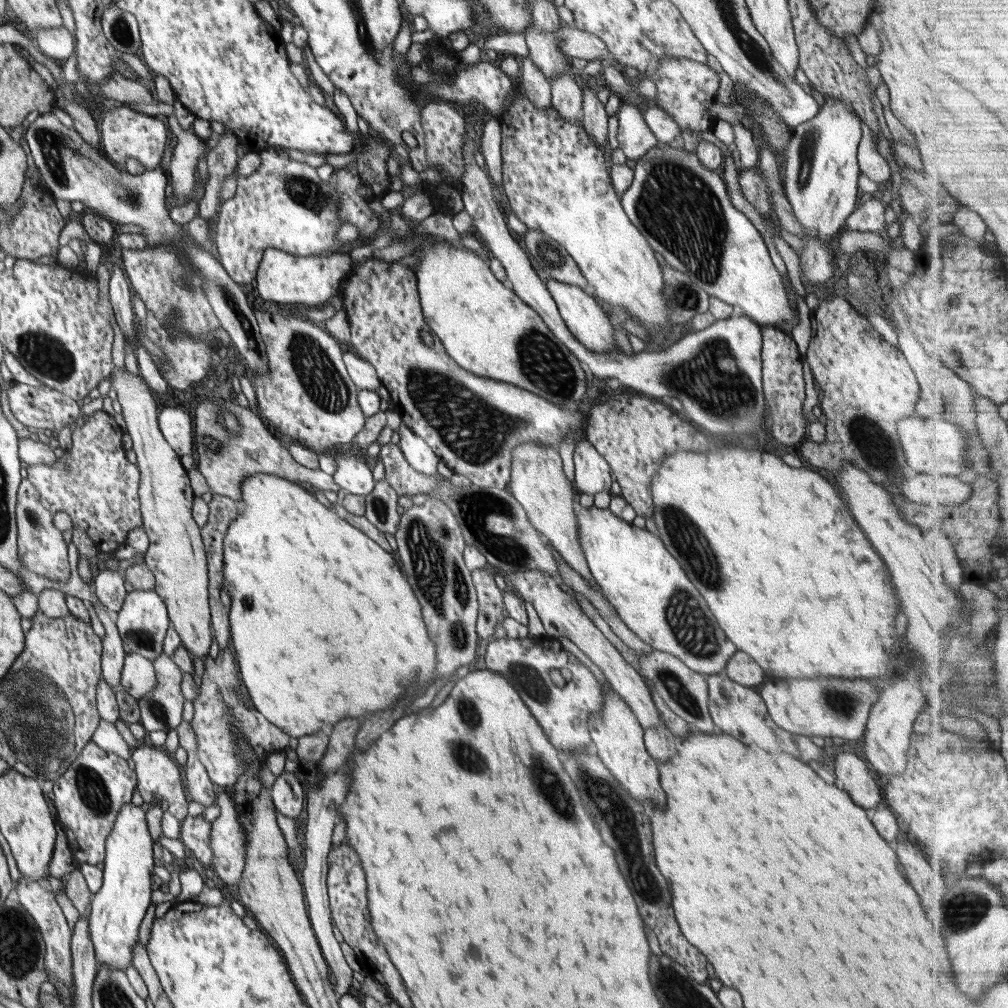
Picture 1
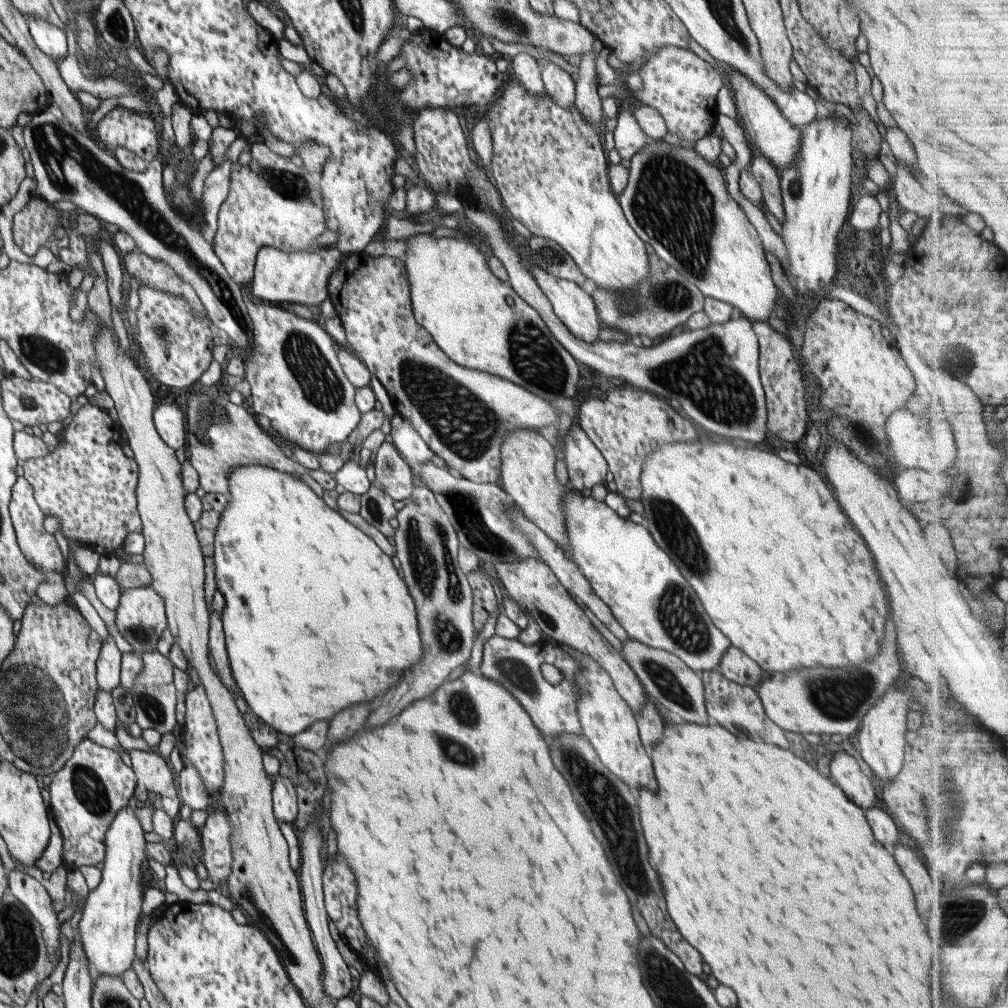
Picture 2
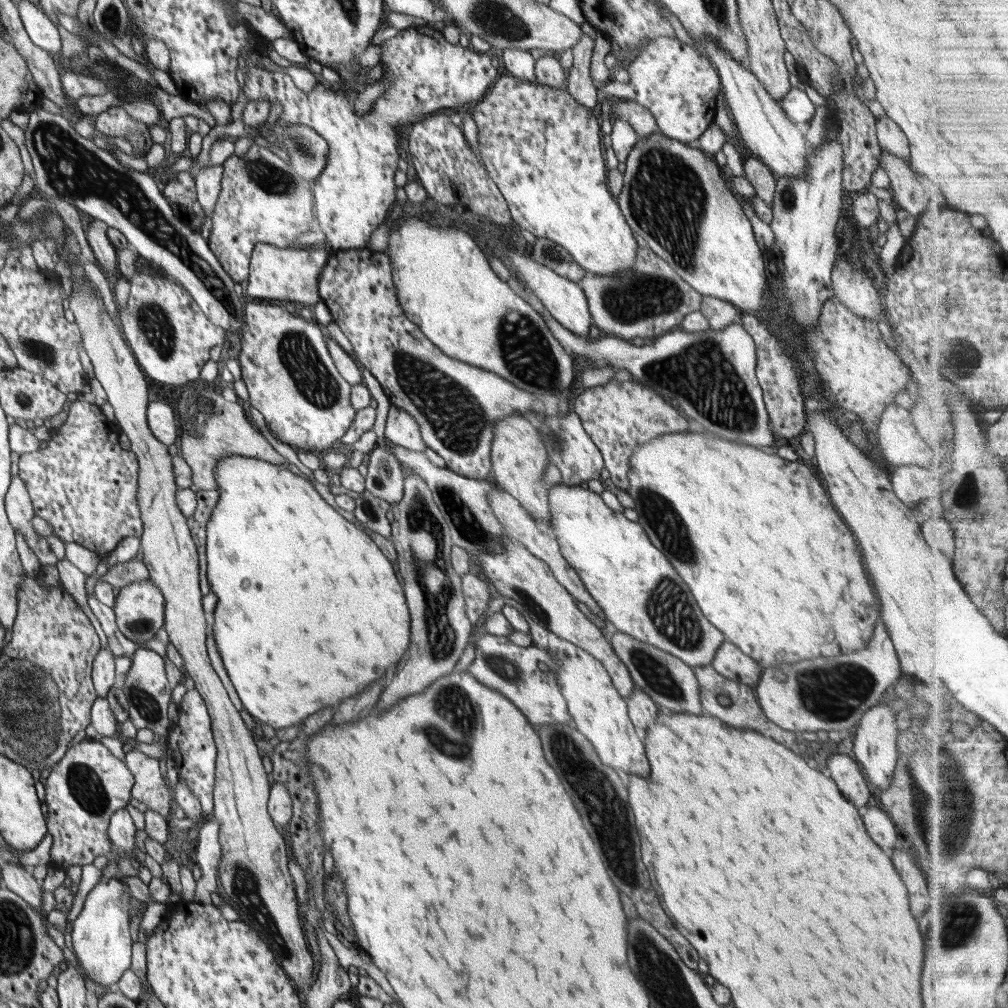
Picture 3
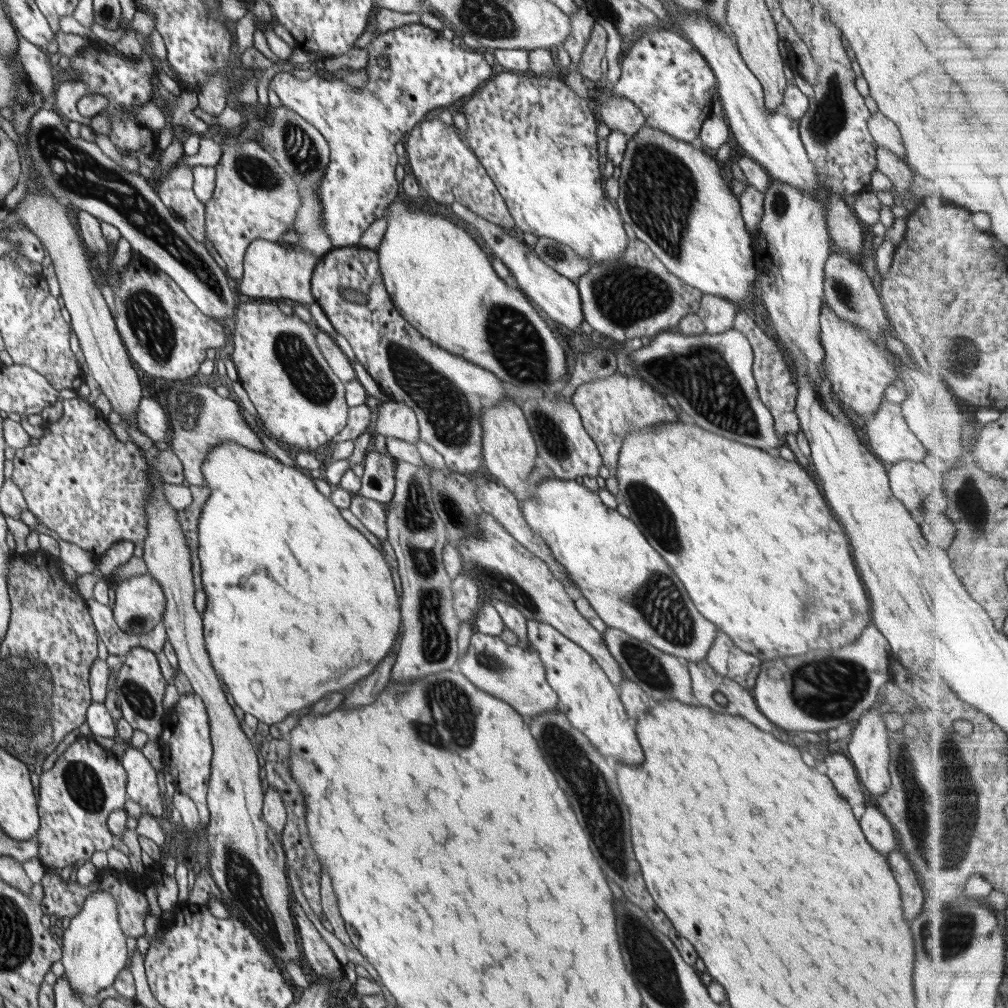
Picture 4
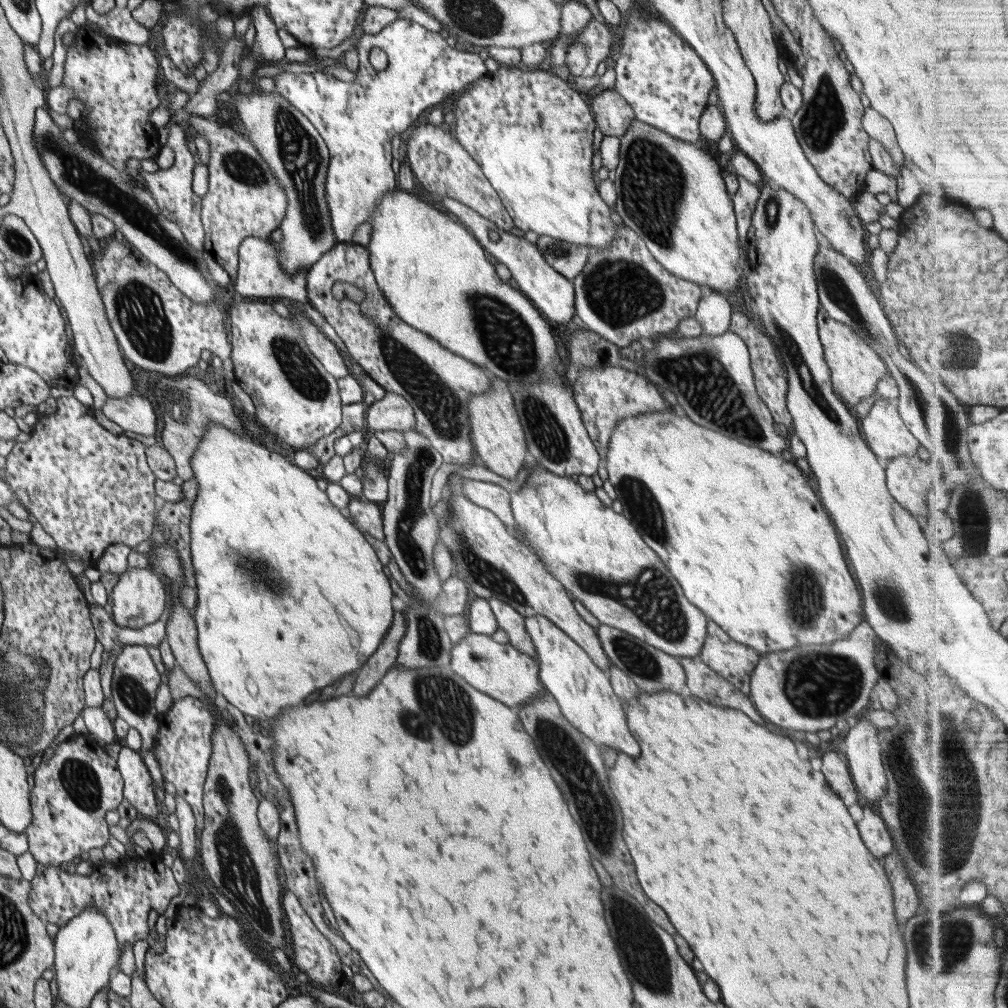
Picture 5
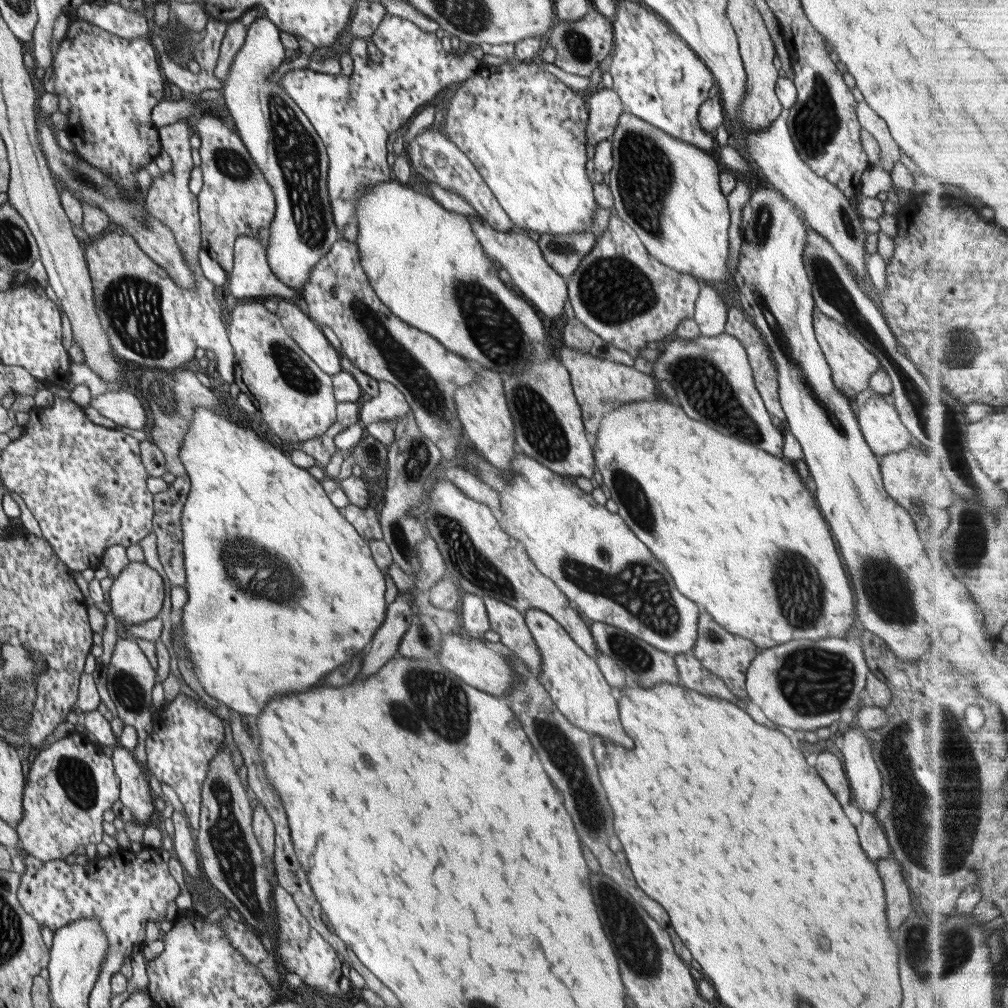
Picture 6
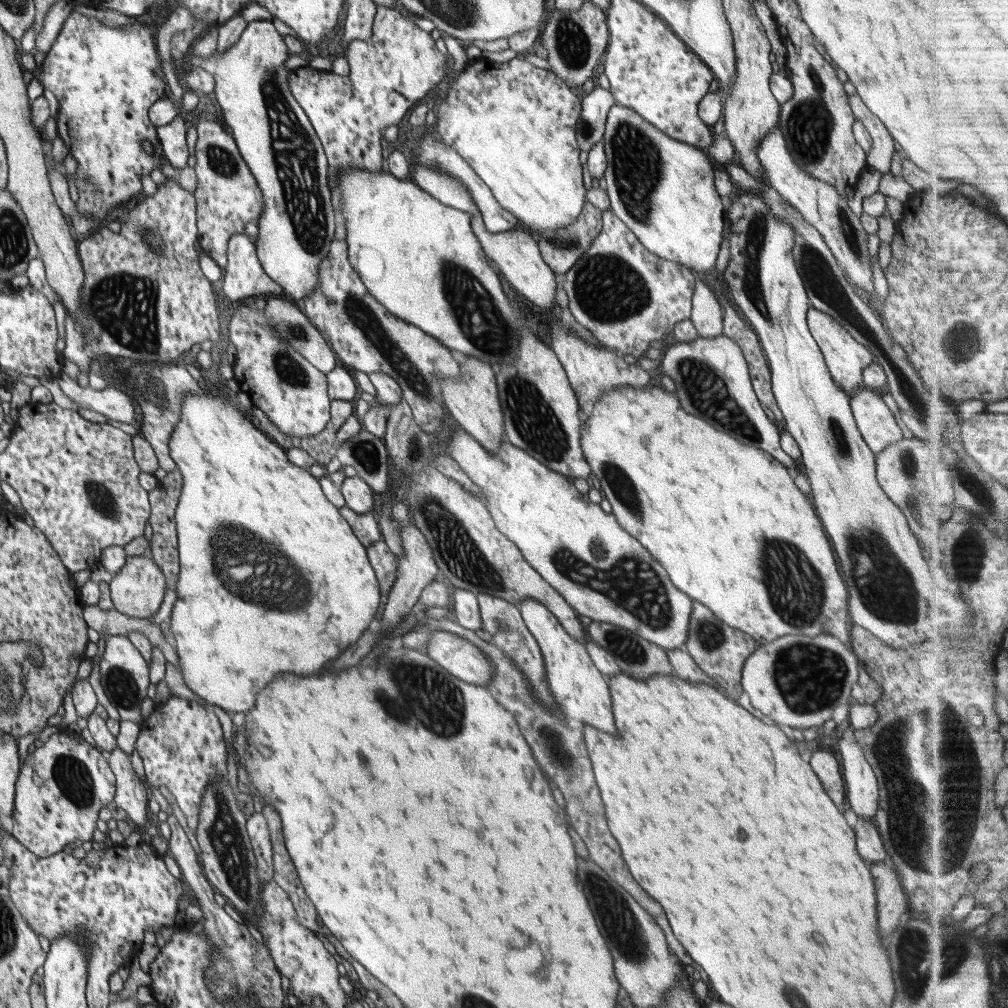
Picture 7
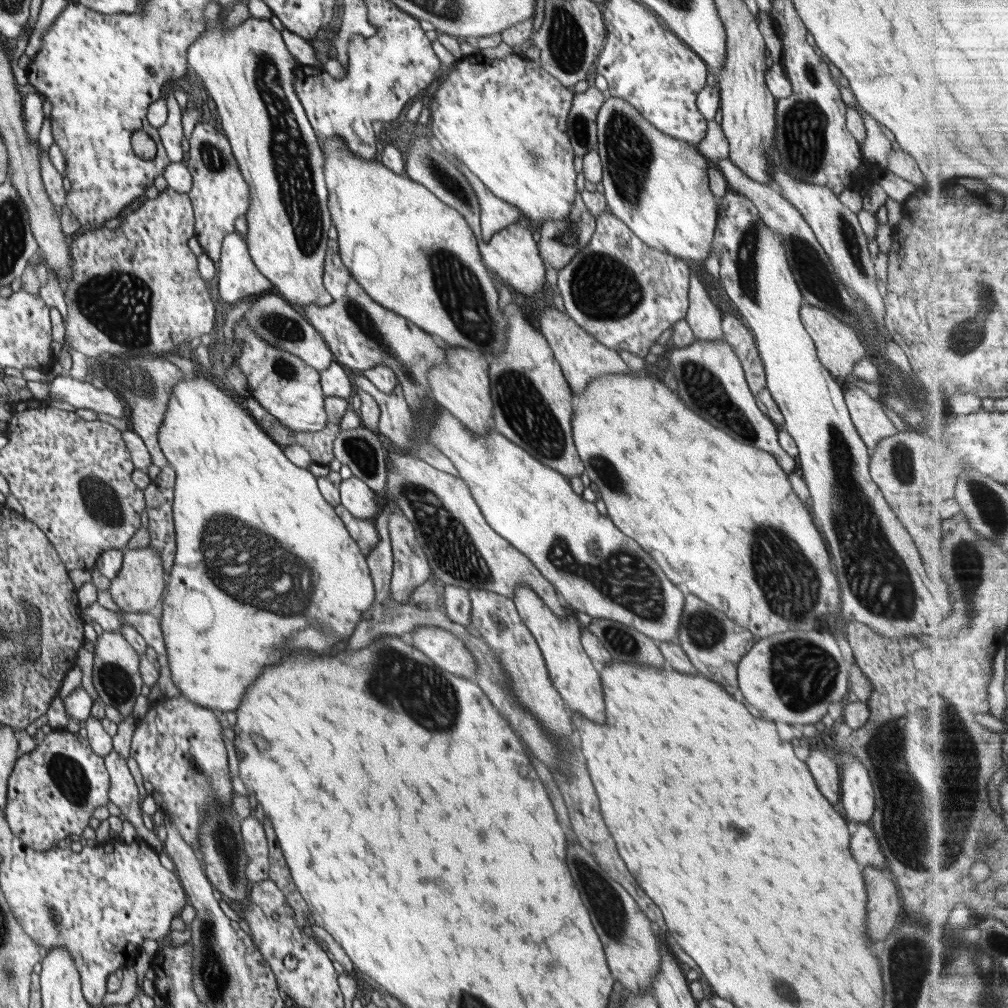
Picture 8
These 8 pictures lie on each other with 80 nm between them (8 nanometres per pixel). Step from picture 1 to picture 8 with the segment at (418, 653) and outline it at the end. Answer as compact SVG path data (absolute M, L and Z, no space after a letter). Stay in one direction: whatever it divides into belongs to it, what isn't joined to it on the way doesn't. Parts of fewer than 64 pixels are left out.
M196 373L196 375L194 379L180 380L174 387L158 435L160 448L169 464L175 468L176 473L172 514L177 545L172 572L166 576L170 582L166 582L160 603L163 606L163 613L159 623L166 643L167 658L174 684L188 700L221 715L230 710L236 710L243 702L245 688L251 686L267 666L277 664L282 660L282 656L288 656L292 650L296 652L300 648L306 648L316 654L326 654L328 650L334 648L336 642L348 640L356 624L362 621L362 614L371 608L375 599L375 586L367 559L360 552L357 542L350 536L346 525L340 520L334 507L322 497L318 489L318 478L308 469L296 466L285 455L283 447L272 440L267 432L264 432L264 429L246 411L243 404L235 402L212 381L205 379L200 374Z

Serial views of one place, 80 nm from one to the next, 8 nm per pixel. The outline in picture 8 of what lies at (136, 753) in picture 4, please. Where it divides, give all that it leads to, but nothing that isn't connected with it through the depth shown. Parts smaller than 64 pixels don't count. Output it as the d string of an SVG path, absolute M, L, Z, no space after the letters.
M113 750L104 756L104 766L110 773L109 801L120 808L122 817L133 824L138 836L160 854L164 844L156 831L144 827L139 779L135 778L128 769L127 760Z

